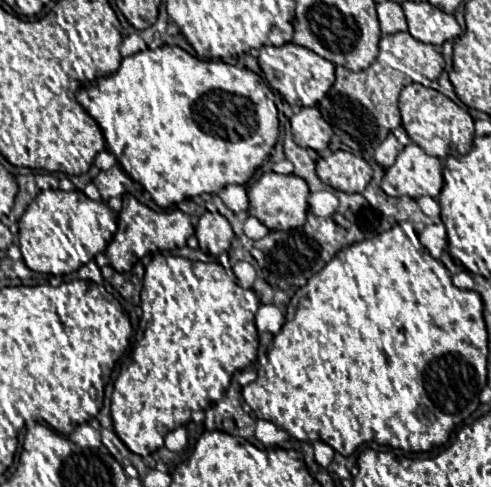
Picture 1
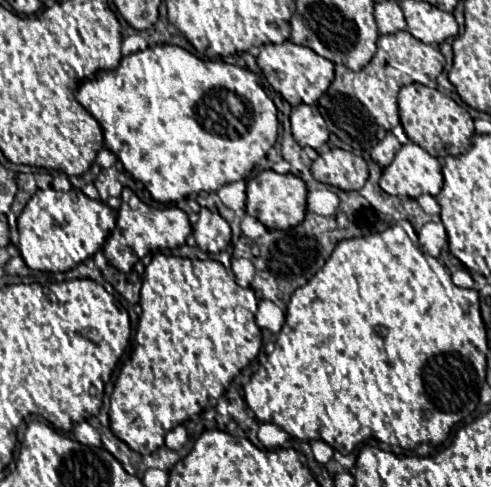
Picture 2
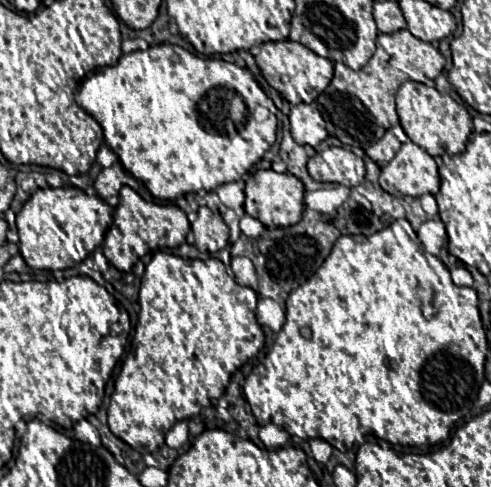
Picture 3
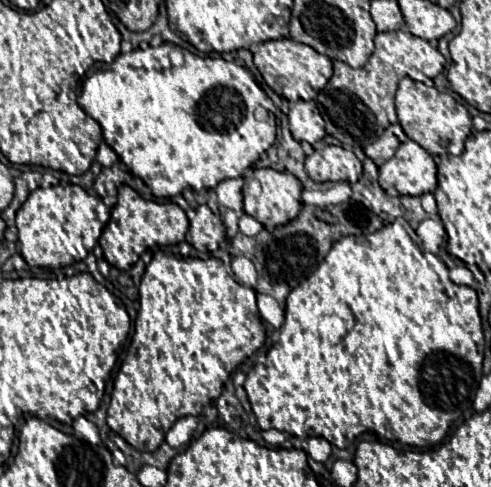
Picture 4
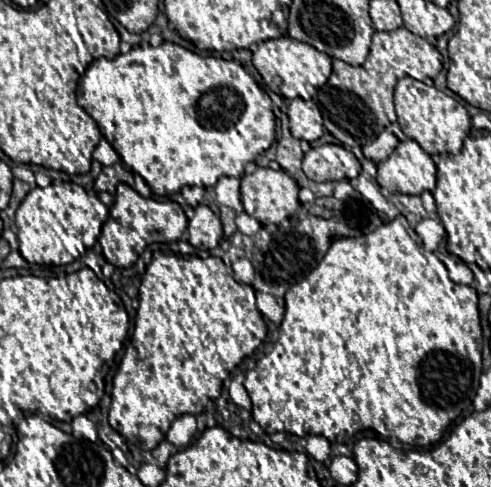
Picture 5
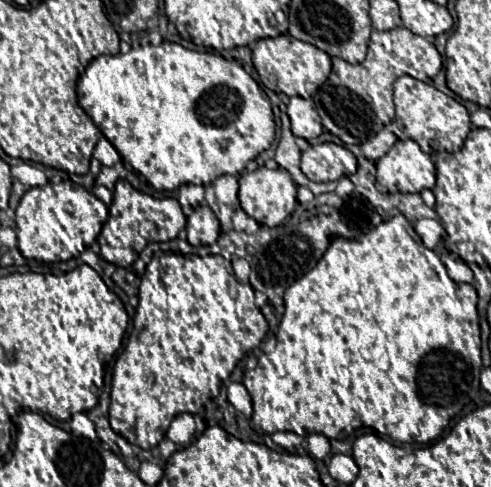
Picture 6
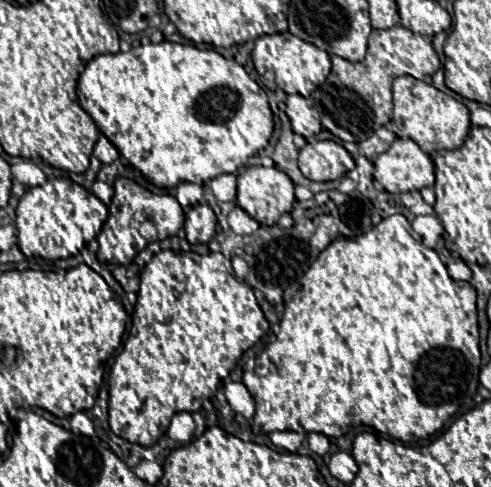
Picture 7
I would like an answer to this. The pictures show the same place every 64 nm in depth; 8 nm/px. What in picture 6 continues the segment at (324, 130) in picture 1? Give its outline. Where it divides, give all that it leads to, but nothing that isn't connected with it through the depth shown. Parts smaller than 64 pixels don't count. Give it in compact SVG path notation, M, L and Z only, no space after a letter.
M294 96L294 98L290 98L286 112L290 116L294 136L314 140L322 134L320 114L316 112L316 106L312 100L304 100L300 96Z

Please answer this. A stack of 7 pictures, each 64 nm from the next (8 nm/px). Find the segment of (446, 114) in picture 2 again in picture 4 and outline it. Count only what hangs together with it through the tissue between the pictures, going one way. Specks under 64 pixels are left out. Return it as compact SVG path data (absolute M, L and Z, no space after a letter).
M404 78L398 84L395 95L395 107L398 112L398 122L406 136L420 144L432 156L440 154L462 154L464 142L472 132L472 118L468 110L456 102L450 94L438 92L436 88L428 88L422 82L414 82L412 78Z

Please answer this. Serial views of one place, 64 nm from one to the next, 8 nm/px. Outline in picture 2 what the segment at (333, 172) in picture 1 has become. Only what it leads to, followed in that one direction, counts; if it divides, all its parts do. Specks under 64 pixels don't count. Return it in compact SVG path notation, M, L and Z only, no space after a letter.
M334 148L312 162L312 174L324 184L350 192L360 190L368 180L368 164L362 156Z

